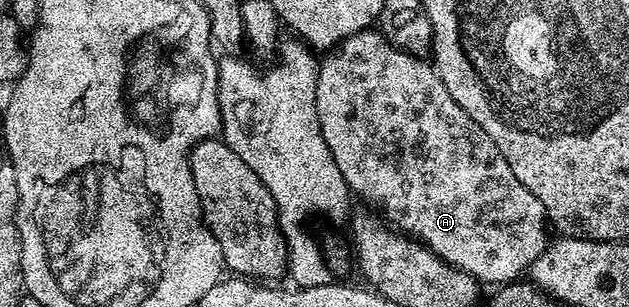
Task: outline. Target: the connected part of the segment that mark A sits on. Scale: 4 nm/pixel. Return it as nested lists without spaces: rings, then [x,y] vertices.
[[[377,29],[361,30],[352,36],[348,36],[342,41],[342,45],[329,51],[318,63],[318,79],[316,80],[316,112],[320,120],[320,132],[324,136],[324,144],[332,152],[336,160],[336,168],[344,176],[344,180],[349,184],[351,191],[362,198],[371,198],[377,209],[384,215],[385,221],[391,227],[397,228],[401,233],[411,237],[416,242],[421,242],[427,246],[434,254],[439,254],[450,266],[455,266],[457,270],[468,272],[479,283],[498,282],[494,284],[505,284],[521,279],[527,273],[530,265],[545,252],[548,245],[546,230],[548,231],[548,219],[544,204],[512,176],[512,168],[508,168],[508,160],[496,148],[492,136],[452,100],[448,88],[444,88],[444,80],[440,80],[438,71],[425,57],[409,54],[407,50],[396,48]]]

